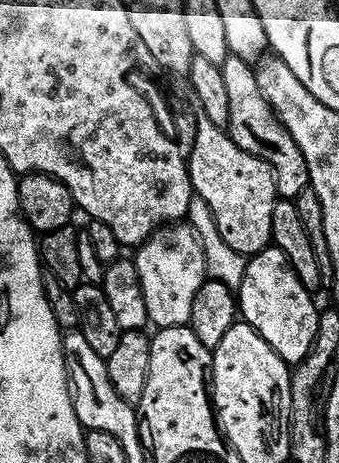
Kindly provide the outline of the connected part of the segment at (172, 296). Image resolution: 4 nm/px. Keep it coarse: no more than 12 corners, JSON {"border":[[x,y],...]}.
{"border":[[189,224],[134,251],[148,323],[188,325],[207,278]]}

